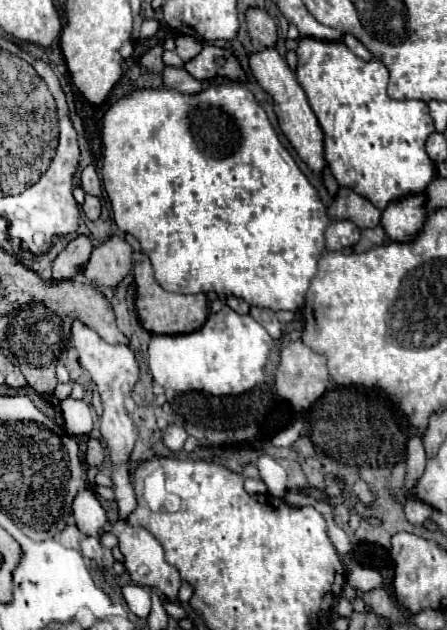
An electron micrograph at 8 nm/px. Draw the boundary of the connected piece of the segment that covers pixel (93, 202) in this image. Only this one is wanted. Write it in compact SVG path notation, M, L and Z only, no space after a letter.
M85 195L85 203L83 203L83 213L87 215L87 219L91 219L91 221L95 221L97 217L99 217L99 213L101 213L101 205L99 205L99 199L97 197L93 197L93 195Z

